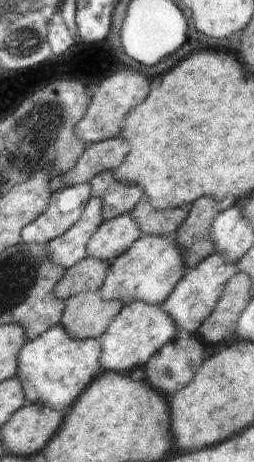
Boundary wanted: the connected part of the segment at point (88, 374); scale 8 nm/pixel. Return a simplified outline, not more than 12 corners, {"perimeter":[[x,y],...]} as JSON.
{"perimeter":[[63,325],[27,340],[18,374],[31,403],[71,406],[101,372],[98,339]]}

